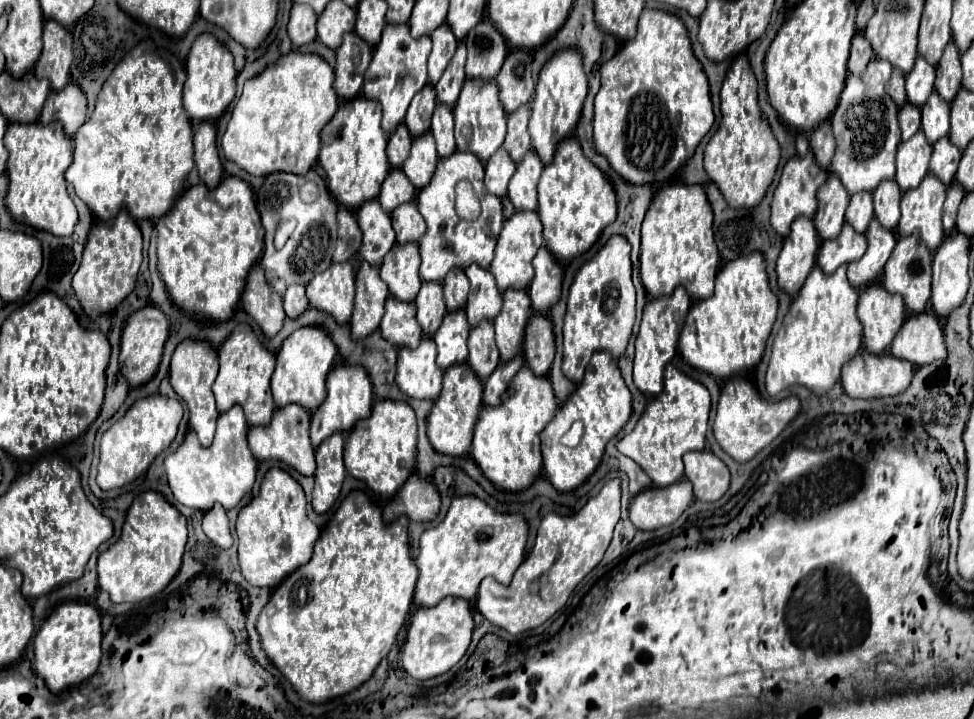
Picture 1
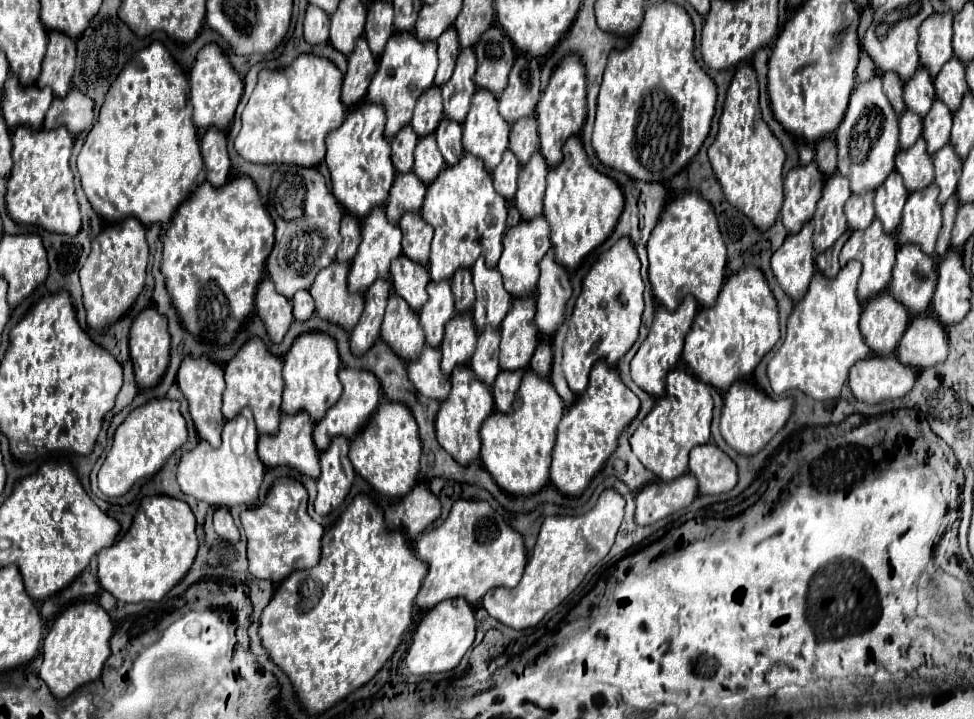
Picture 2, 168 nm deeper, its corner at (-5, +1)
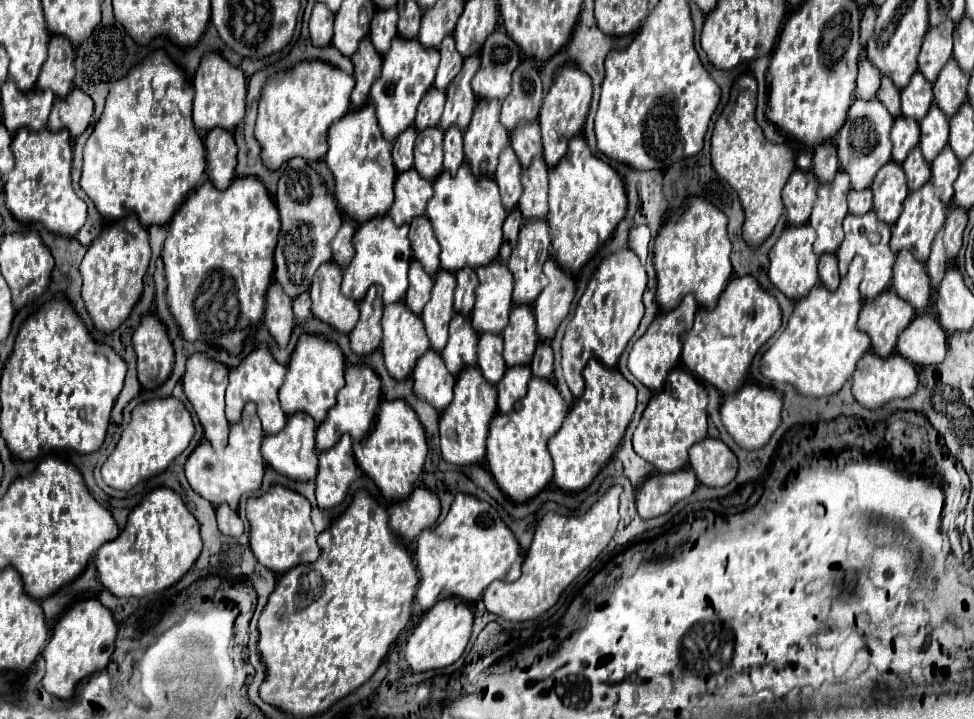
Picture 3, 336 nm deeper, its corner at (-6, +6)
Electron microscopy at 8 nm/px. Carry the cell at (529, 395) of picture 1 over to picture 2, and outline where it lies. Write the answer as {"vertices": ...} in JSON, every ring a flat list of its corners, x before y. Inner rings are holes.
{"vertices":[[527,370,511,414,493,412,481,426,481,462,497,482,497,486,511,496,537,494,549,482,551,450,555,446,557,424,565,412,563,400,553,384]]}

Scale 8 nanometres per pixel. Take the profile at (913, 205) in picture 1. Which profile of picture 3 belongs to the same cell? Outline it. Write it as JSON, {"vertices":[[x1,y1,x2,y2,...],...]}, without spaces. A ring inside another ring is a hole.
{"vertices":[[928,181,926,185,922,185,920,189,912,191,906,201,904,201,904,209,894,225,894,231,892,231,892,239,890,239,890,249,894,253,902,251,902,249,912,249,914,255,926,263,928,259,928,253,930,253,930,245,932,245,932,239,934,235,938,233,938,229,944,225,944,219,946,219,946,205,940,201,940,197,936,197,936,189,934,185]]}

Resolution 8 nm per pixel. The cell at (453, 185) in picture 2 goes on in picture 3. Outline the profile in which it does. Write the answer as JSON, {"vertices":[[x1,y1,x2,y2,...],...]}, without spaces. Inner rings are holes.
{"vertices":[[468,163,460,165,456,175,442,171,436,177,434,197,428,201,426,215,442,247,440,269,452,273,462,267,476,269,498,257,502,247,502,223,506,219,506,209,500,201,496,181,490,177,476,177]]}

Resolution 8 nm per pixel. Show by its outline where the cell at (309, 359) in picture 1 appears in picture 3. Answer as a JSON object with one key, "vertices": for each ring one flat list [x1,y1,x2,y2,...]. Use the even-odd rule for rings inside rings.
{"vertices":[[304,333,288,363,288,373,284,385,280,387,280,405,286,415,292,413,308,413,316,423,324,421,326,413,336,403,336,393,344,387,344,355,340,347,320,335]]}

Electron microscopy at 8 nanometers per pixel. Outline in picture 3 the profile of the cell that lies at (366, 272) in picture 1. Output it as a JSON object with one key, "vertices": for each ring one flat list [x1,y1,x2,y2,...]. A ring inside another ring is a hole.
{"vertices":[[376,285,368,289,366,297,360,301,360,321,356,323,354,331,350,333,350,345,356,355,368,355,380,347,382,341,382,297]]}

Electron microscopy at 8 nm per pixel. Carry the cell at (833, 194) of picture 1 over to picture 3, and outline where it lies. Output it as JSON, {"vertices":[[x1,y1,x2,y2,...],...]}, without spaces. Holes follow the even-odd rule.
{"vertices":[[838,171,834,181,822,183,818,189,818,199,810,215,810,225,816,231,814,253,834,253,844,239,842,221,848,215,846,195,850,191,848,173]]}

